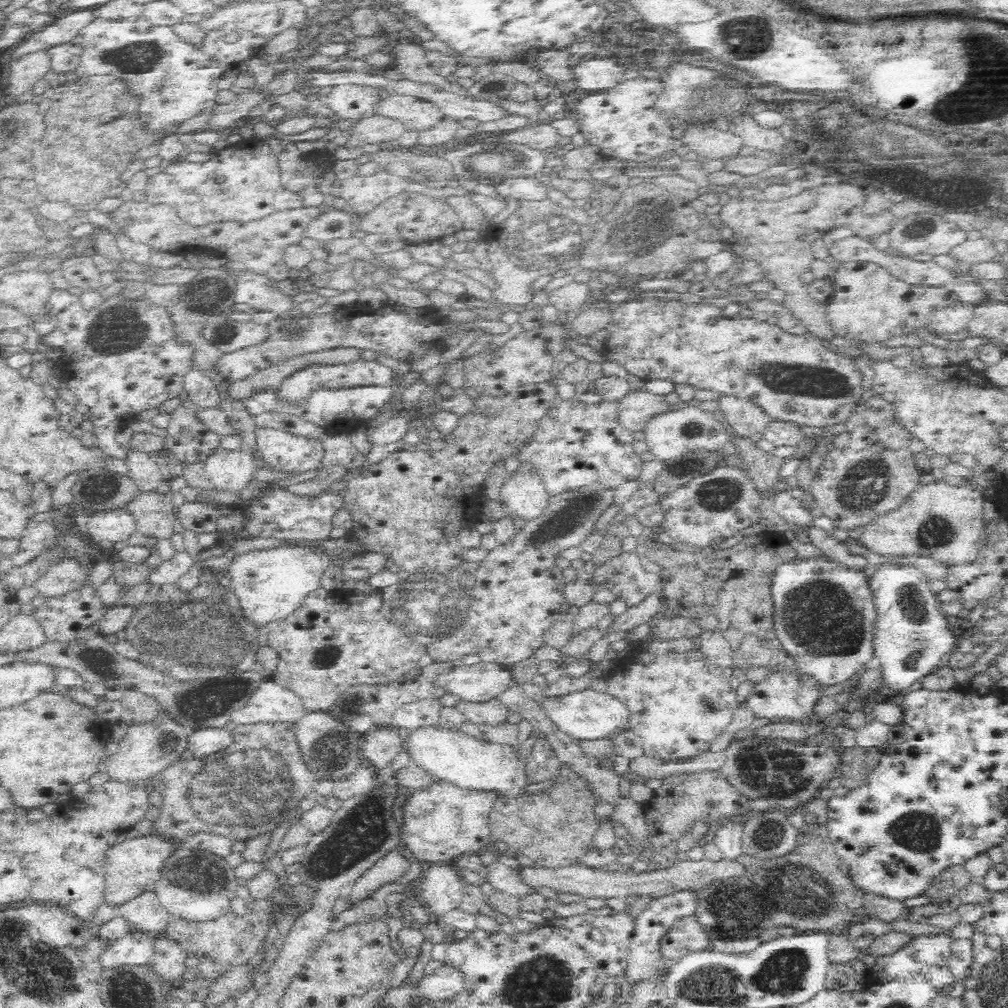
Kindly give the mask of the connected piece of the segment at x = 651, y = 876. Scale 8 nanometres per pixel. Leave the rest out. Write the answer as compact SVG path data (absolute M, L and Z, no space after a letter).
M684 858L675 866L666 868L665 870L652 871L650 873L635 874L631 870L619 869L612 867L608 869L594 869L586 864L571 865L559 869L548 869L543 867L528 867L524 864L522 874L523 883L533 887L548 886L552 890L564 890L564 892L572 892L587 898L610 898L610 897L626 897L630 898L634 895L643 895L644 893L652 893L660 897L668 897L671 894L682 891L693 891L698 893L714 881L720 879L746 878L747 866L742 862L718 860L718 862L710 862L710 860L690 860Z

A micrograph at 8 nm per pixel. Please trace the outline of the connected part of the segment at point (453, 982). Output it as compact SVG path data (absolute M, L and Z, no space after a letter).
M444 965L434 974L425 975L419 982L420 998L430 998L436 1002L444 1002L454 998L466 990L466 975L462 969Z

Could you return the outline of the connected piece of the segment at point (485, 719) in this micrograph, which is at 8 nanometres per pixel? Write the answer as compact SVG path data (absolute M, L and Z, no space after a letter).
M497 697L478 703L460 700L454 706L454 710L460 712L465 721L478 725L490 724L491 726L496 726L506 722L506 716L508 715L508 710L504 709Z

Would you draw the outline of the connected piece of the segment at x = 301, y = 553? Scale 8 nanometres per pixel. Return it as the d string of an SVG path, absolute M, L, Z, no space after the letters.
M280 547L254 550L236 556L228 572L232 578L232 592L238 597L242 616L254 629L284 620L311 590L320 587L320 578L331 565L330 555L312 551L308 547Z

